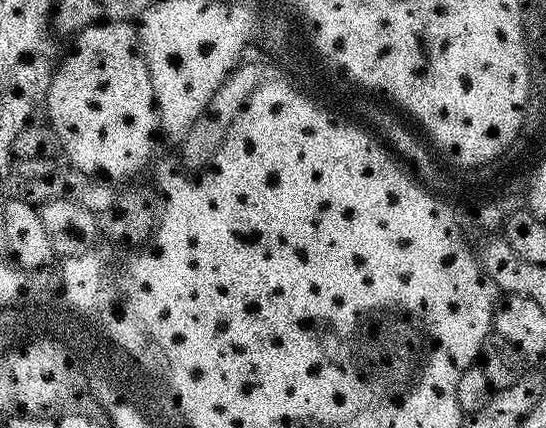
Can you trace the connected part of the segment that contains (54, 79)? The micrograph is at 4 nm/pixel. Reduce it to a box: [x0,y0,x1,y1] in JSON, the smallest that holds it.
[45,20,159,182]

